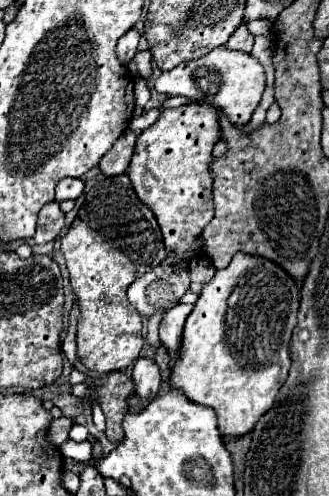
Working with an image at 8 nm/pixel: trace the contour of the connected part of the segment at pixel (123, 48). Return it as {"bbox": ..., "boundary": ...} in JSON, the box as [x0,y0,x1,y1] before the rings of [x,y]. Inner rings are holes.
{"bbox":[116,29,140,65],"boundary":[[[130,29],[124,37],[118,39],[118,45],[116,45],[116,55],[118,59],[122,61],[122,65],[128,65],[138,49],[138,41],[140,41],[140,33],[136,29]]]}

